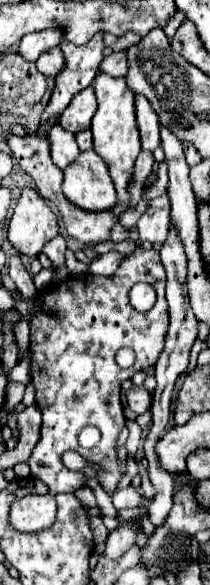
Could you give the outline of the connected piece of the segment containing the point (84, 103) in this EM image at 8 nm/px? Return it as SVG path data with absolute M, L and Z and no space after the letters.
M85 88L83 92L79 92L79 96L75 96L75 100L71 100L71 104L65 108L63 116L61 116L61 126L69 132L79 132L79 130L87 130L91 128L91 118L95 114L97 102L95 102L95 94L93 88Z

